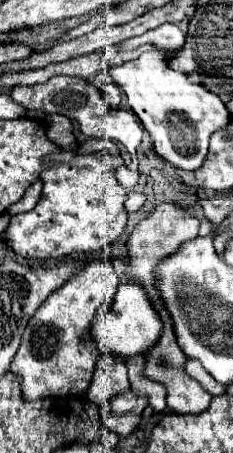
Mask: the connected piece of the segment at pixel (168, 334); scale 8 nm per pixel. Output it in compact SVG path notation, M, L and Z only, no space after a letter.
M164 306L158 308L160 316L162 316L162 322L164 322L164 330L162 330L162 336L158 340L158 344L148 350L148 362L146 362L146 370L144 374L154 380L154 382L160 382L166 386L166 402L168 402L168 408L172 412L178 412L178 414L198 414L202 410L206 410L206 404L210 404L210 394L208 392L202 392L202 386L200 384L194 384L194 380L186 374L186 362L188 362L188 356L182 354L178 342L176 342L176 334L174 334L174 324L172 324L172 318L168 314L168 310L164 310Z

